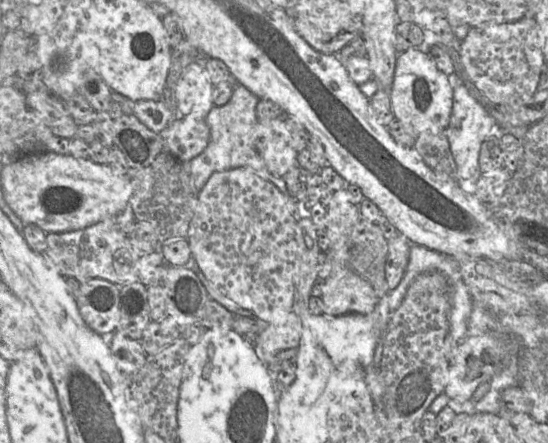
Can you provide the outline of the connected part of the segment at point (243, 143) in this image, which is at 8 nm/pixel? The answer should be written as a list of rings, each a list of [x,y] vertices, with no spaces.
[[[235,83],[230,100],[223,106],[213,106],[207,114],[205,121],[209,127],[210,138],[205,149],[188,162],[189,175],[197,191],[200,191],[210,176],[219,171],[233,168],[248,168],[259,177],[271,182],[286,198],[286,205],[291,214],[299,220],[298,202],[291,196],[286,187],[285,179],[277,177],[266,169],[263,159],[253,147],[253,129],[258,120],[256,105],[259,98],[243,85]]]

